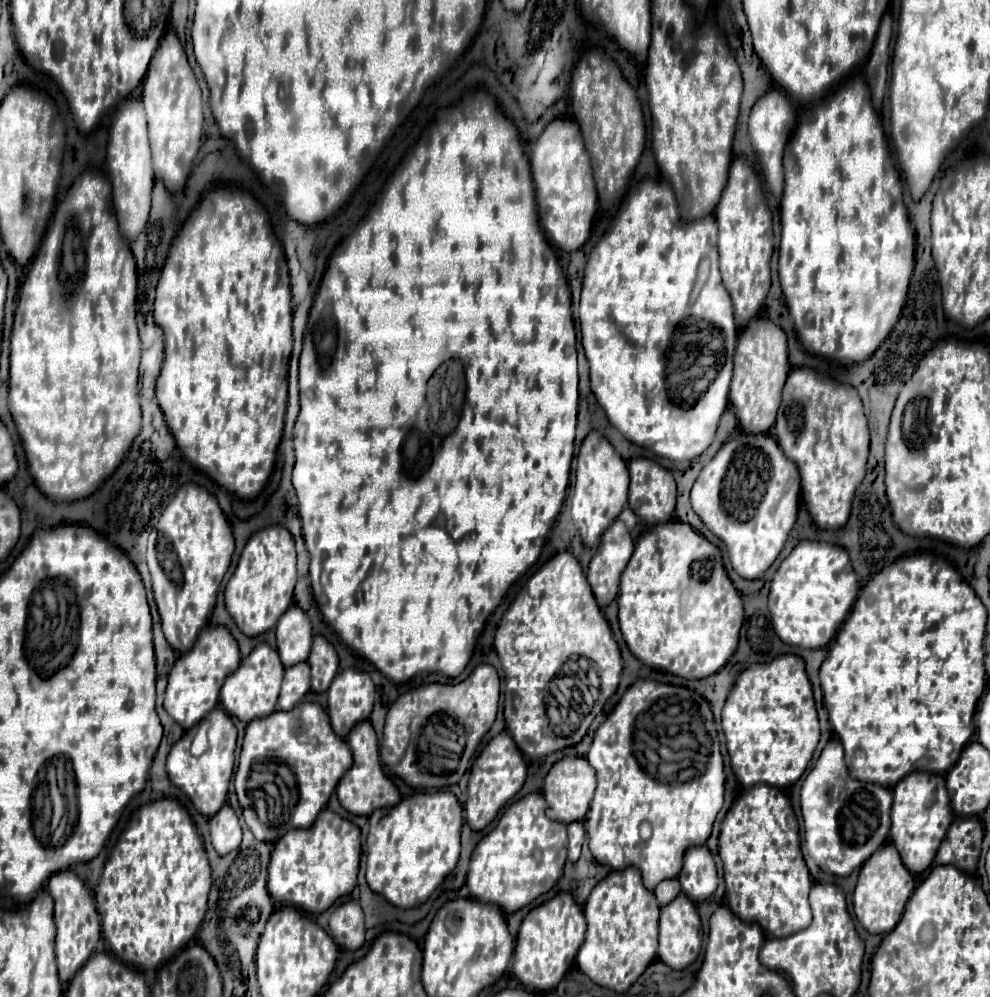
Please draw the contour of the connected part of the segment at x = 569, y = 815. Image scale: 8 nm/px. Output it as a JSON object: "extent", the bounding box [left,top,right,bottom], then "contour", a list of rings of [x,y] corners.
{"extent":[543,756,595,824],"contour":[[[565,756],[557,760],[551,766],[549,774],[545,776],[543,784],[543,796],[547,800],[547,816],[563,824],[569,824],[571,820],[583,820],[589,810],[589,802],[593,800],[593,792],[595,792],[595,770],[591,768],[585,756]]]}

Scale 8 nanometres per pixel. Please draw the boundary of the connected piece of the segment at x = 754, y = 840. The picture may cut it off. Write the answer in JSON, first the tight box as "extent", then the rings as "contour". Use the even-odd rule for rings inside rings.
{"extent":[719,784,813,938],"contour":[[[755,784],[747,788],[729,808],[721,822],[721,834],[719,834],[719,856],[723,860],[725,870],[725,900],[727,906],[745,922],[757,922],[765,934],[773,934],[775,938],[791,936],[807,924],[811,924],[811,906],[809,906],[809,890],[813,886],[811,874],[807,870],[807,864],[801,854],[799,844],[799,824],[793,812],[793,806],[785,792],[777,786],[769,784]]]}

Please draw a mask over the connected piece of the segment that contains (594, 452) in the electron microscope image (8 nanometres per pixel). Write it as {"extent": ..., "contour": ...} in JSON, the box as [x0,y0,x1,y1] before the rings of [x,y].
{"extent":[571,430,629,548],"contour":[[[595,430],[589,432],[577,456],[577,480],[575,480],[575,496],[571,504],[573,522],[577,524],[579,534],[587,546],[591,548],[599,546],[601,534],[621,514],[627,502],[628,488],[629,472],[623,458],[615,452],[615,448],[605,436],[601,436]]]}

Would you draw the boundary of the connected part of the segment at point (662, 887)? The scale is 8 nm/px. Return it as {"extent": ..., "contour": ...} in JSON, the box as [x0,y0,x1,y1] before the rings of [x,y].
{"extent":[655,878,681,906],"contour":[[[667,878],[667,880],[659,882],[657,888],[655,888],[655,896],[657,896],[657,900],[659,900],[661,906],[669,904],[679,892],[681,892],[681,884],[679,884],[677,878]]]}

